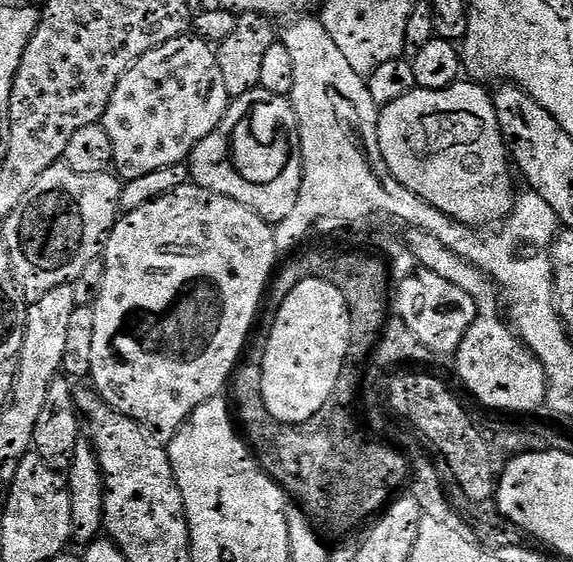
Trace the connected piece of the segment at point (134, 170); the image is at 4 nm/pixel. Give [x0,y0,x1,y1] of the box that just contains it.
[102,34,229,182]

